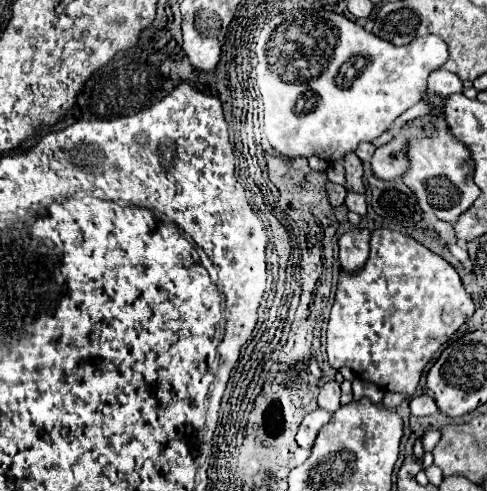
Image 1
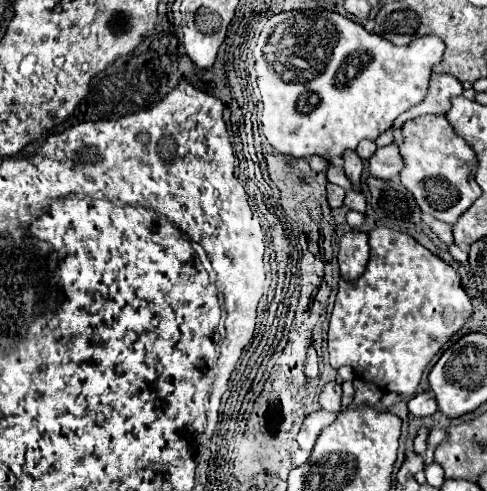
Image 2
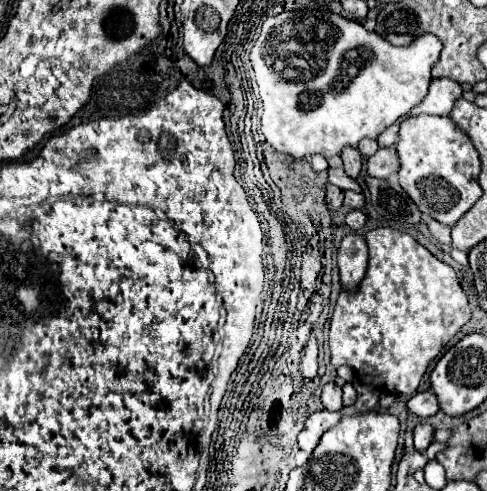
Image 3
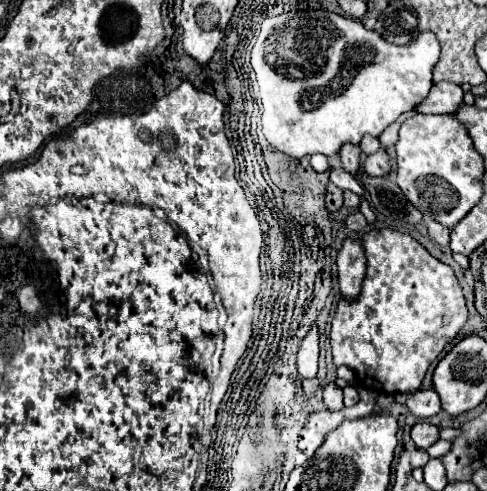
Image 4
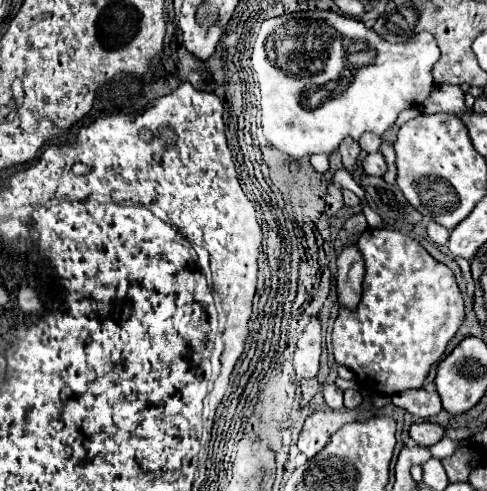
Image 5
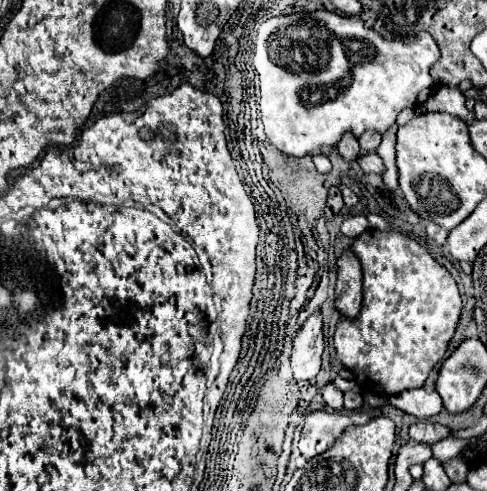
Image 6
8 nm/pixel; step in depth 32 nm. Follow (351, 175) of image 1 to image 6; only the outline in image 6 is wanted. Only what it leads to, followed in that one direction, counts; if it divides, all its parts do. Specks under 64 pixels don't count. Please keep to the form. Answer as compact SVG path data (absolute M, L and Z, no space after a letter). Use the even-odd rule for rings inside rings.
M344 136L344 140L340 140L340 144L338 144L338 152L342 154L342 158L348 164L354 164L360 156L360 144L354 136Z

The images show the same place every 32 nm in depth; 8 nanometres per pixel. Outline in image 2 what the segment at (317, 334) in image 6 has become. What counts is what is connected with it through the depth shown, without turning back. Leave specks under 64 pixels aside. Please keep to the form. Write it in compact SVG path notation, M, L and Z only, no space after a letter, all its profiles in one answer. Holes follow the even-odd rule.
M312 346L308 348L308 358L306 358L306 362L304 362L304 372L306 372L306 376L310 376L310 378L316 378L320 375L318 356L316 356L316 350L314 350Z

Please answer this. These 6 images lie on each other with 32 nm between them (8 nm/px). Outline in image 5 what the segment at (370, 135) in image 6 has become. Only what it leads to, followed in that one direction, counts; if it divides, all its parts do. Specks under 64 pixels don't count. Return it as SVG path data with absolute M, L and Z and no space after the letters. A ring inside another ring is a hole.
M364 134L360 138L360 148L366 152L366 154L372 154L372 152L378 152L382 140L378 136L372 136L372 134Z

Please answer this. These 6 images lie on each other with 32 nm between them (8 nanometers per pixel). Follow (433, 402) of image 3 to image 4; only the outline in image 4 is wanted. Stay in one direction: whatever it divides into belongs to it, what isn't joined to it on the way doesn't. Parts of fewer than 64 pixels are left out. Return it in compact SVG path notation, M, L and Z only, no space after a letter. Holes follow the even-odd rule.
M418 390L406 396L394 396L396 402L408 406L408 410L418 418L430 418L440 412L440 400L434 390Z

